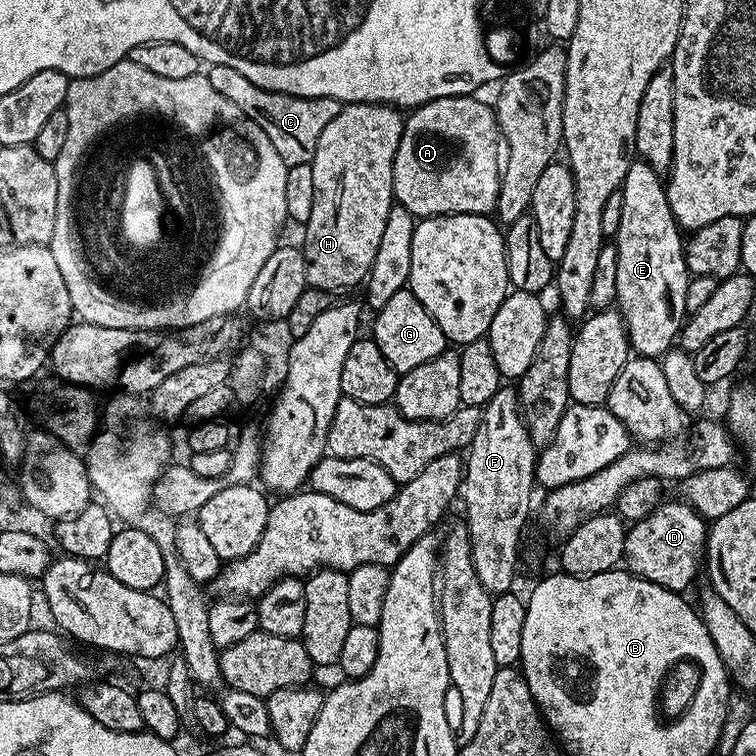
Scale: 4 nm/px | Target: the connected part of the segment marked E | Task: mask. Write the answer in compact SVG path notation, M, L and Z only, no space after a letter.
M639 158L633 159L630 170L626 170L626 178L619 191L622 194L622 222L618 222L618 230L614 237L618 254L615 307L620 317L624 319L624 325L628 331L629 349L637 357L660 358L677 343L686 319L686 292L690 279L684 257L686 240L670 210L665 181L661 173L654 171L647 162Z

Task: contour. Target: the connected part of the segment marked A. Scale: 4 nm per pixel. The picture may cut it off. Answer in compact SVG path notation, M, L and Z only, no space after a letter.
M475 95L471 96L447 96L437 100L429 100L427 104L420 105L419 108L411 109L407 113L402 138L398 142L398 154L394 158L392 167L392 195L395 203L401 204L410 214L417 218L427 218L429 216L455 216L456 213L474 214L483 216L491 213L498 202L498 190L500 189L500 173L502 171L502 137L500 125L496 123L496 114L491 103L483 104L476 100Z

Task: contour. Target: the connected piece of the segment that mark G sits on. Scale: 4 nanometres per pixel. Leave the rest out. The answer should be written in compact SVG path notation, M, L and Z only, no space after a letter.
M405 290L394 294L386 306L382 306L375 313L376 321L372 324L371 339L375 340L378 350L390 362L390 366L398 374L410 372L415 367L422 366L424 362L438 358L449 347L450 341L444 337L438 322L418 302L416 295L411 290Z

